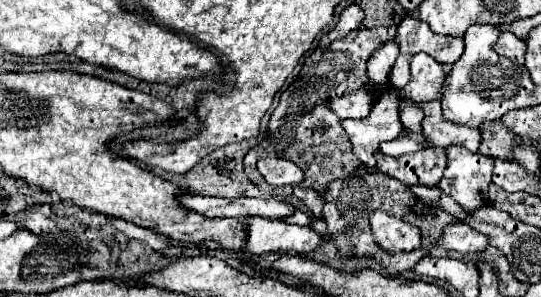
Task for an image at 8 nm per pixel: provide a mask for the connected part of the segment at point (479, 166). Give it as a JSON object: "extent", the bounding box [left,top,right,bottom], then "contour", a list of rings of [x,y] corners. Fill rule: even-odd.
{"extent":[439,147,493,215],"contour":[[[463,147],[447,149],[447,169],[439,183],[441,191],[461,205],[467,215],[473,215],[487,205],[487,187],[493,175],[493,159],[481,153],[471,153]]]}

